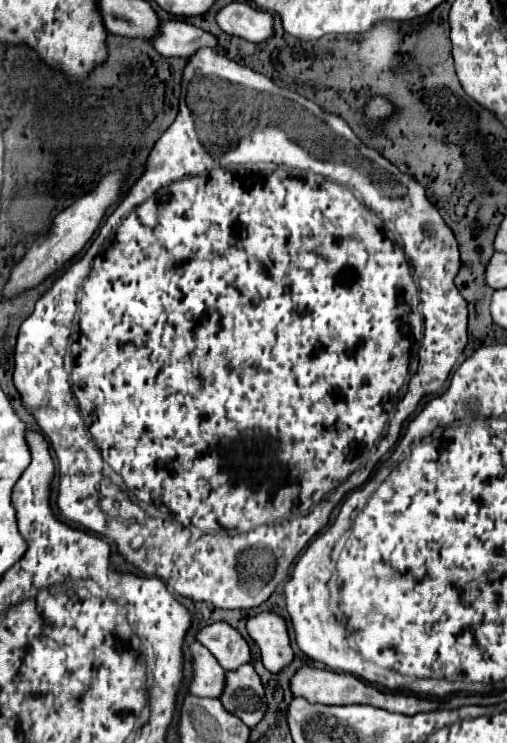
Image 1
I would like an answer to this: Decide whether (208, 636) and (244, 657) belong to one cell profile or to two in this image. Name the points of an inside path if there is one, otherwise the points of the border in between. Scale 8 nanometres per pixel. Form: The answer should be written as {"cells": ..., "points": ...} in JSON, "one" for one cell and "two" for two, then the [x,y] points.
{"cells":"one","points":[[208,643],[238,660]]}

